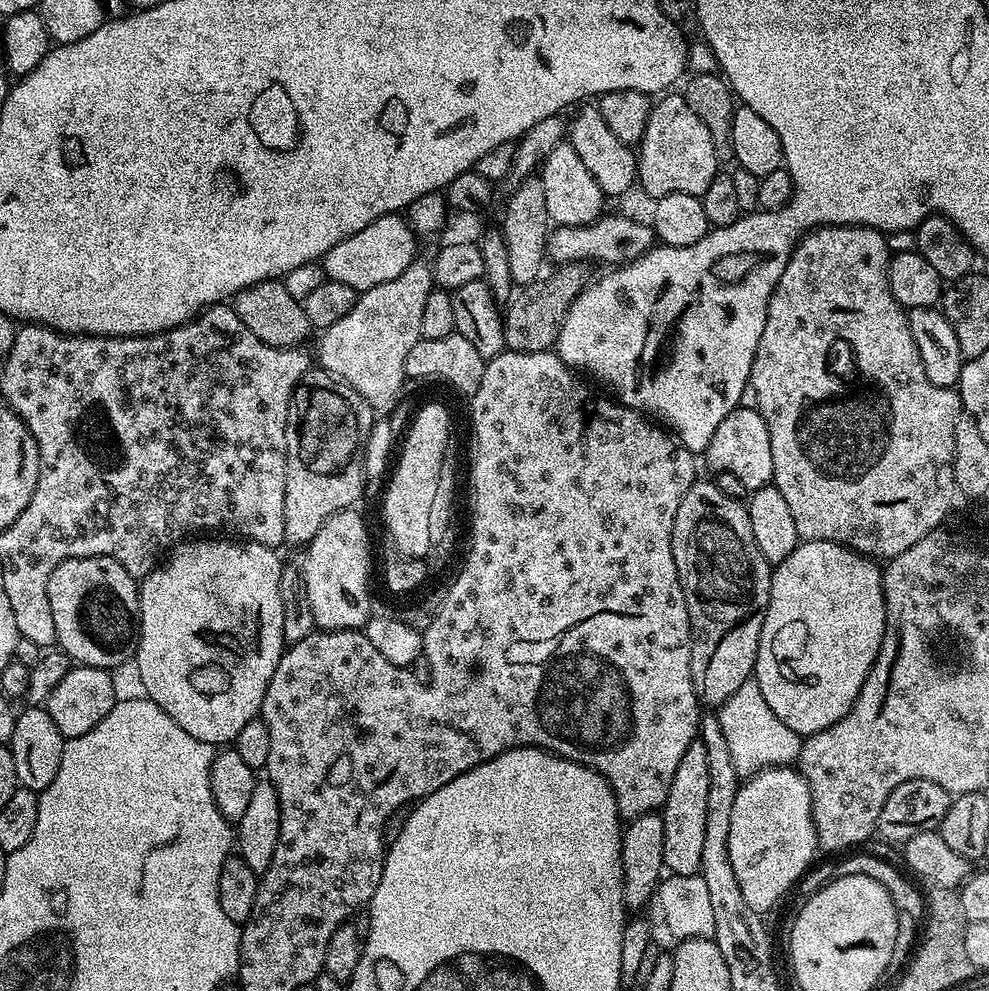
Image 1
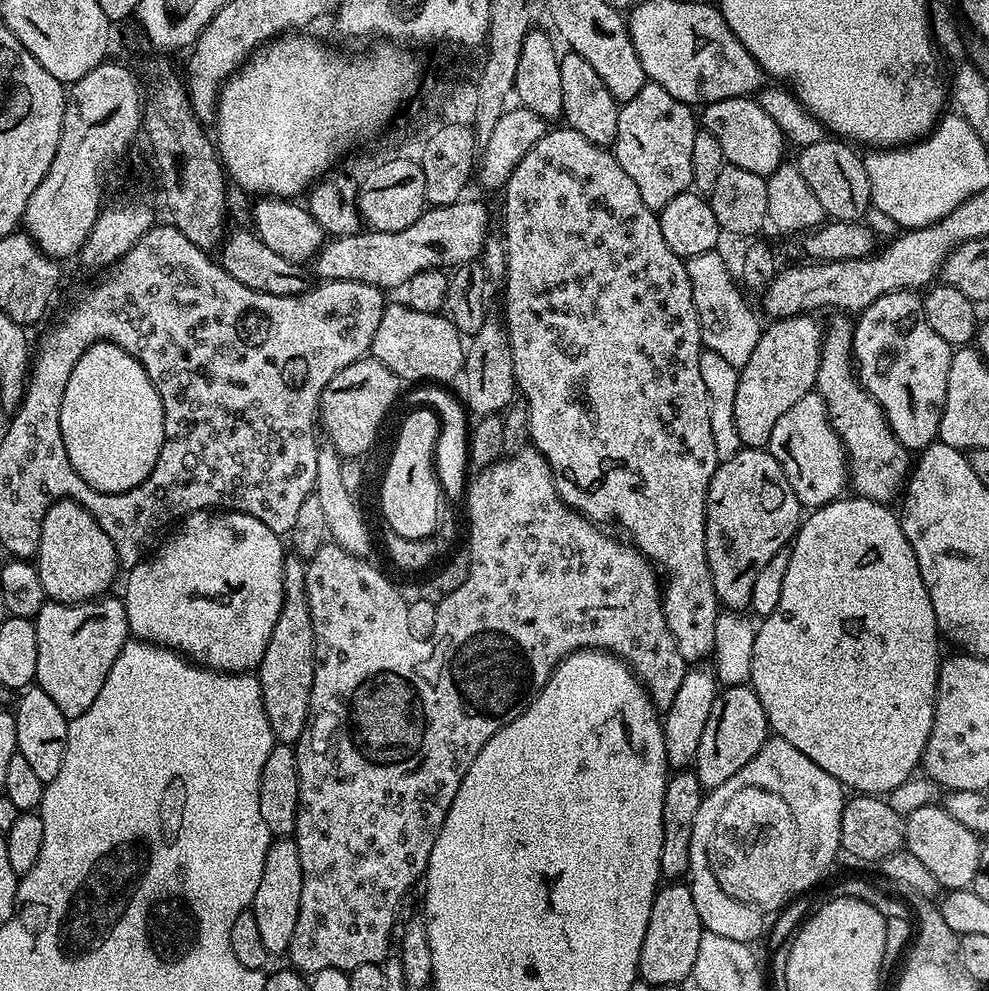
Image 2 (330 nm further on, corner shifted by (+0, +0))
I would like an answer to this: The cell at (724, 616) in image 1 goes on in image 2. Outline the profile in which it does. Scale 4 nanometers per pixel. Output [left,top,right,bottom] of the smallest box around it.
[706,447,802,610]

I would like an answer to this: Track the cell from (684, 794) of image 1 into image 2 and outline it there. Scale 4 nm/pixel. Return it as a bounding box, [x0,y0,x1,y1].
[694,684,770,790]

